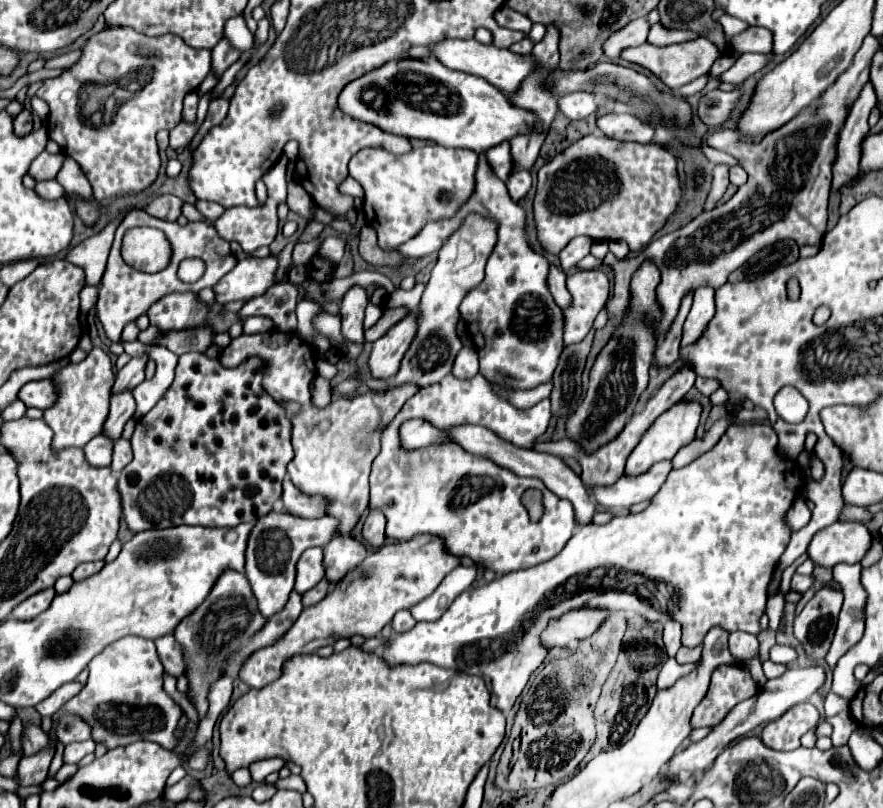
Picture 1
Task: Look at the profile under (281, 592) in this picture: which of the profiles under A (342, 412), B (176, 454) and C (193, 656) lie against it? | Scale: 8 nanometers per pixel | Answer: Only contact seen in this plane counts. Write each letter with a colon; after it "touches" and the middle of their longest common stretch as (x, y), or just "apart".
A: touches (337, 522)
B: touches (263, 514)
C: touches (255, 596)

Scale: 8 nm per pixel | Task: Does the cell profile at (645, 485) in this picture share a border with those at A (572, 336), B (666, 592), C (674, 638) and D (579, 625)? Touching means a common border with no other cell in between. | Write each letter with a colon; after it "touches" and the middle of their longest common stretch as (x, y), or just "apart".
A: apart
B: touches (662, 486)
C: apart
D: apart

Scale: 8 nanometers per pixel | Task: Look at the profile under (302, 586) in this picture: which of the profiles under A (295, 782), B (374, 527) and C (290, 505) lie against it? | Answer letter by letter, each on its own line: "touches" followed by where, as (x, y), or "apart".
A: apart
B: apart
C: apart

